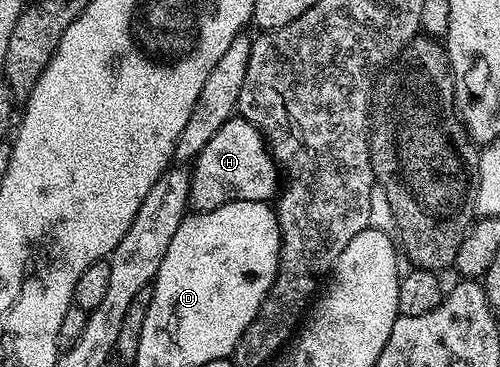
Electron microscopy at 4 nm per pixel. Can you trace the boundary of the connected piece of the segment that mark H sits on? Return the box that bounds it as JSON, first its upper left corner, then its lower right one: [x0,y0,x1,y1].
[188,116,282,212]

